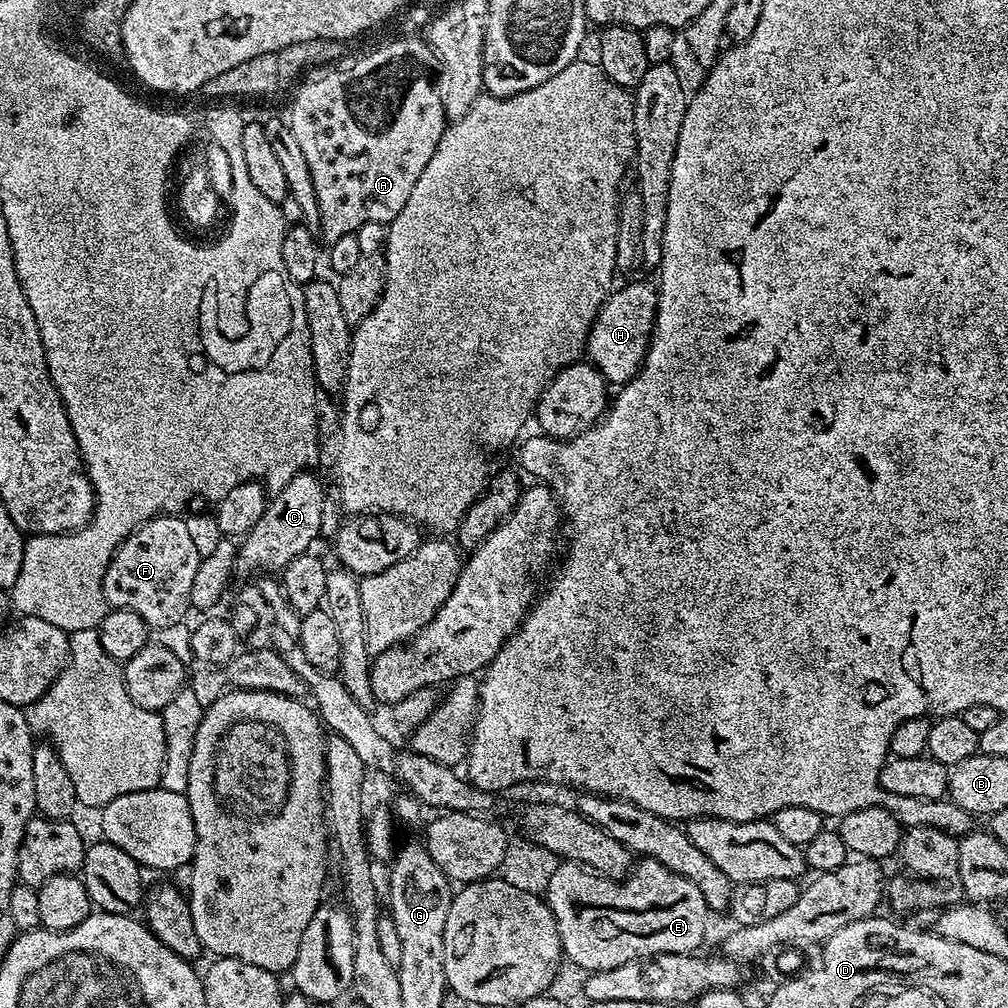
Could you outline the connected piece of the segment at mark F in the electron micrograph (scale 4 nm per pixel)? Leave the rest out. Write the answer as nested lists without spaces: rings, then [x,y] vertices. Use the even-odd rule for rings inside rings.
[[[176,514],[157,516],[155,520],[147,520],[140,525],[120,543],[104,575],[103,603],[109,609],[138,614],[138,618],[142,618],[152,630],[185,623],[185,616],[190,609],[191,587],[194,586],[202,552],[196,549],[196,540],[192,537],[187,522],[180,519],[184,518]]]

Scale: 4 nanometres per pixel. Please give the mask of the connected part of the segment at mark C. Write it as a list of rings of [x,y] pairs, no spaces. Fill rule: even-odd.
[[[311,471],[297,476],[269,499],[268,508],[258,518],[258,526],[242,537],[238,544],[235,571],[260,574],[280,574],[295,559],[305,555],[320,532],[324,520],[324,488],[311,476]]]

